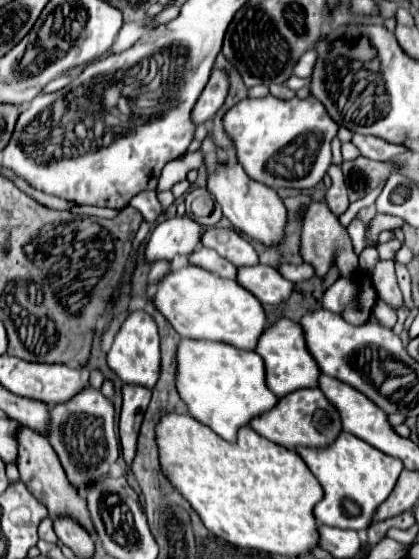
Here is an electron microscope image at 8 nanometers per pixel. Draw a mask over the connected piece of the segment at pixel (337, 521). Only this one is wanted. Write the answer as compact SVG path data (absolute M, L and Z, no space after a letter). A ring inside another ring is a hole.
M342 433L328 449L300 449L300 457L324 487L324 499L316 505L316 519L322 525L364 531L374 523L376 509L388 499L398 479L398 459L390 457L366 441Z

